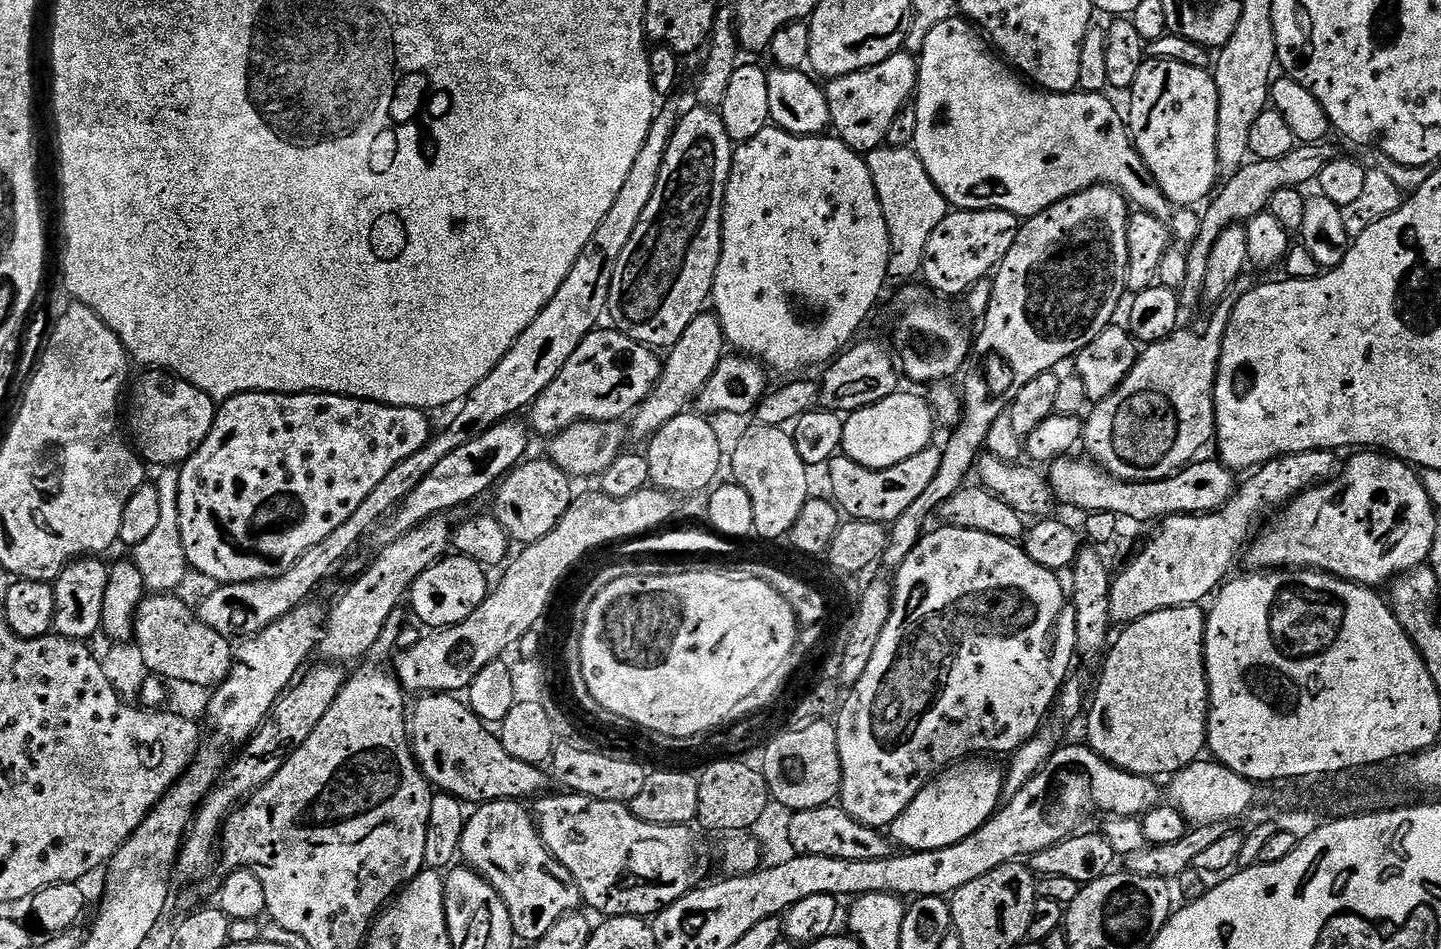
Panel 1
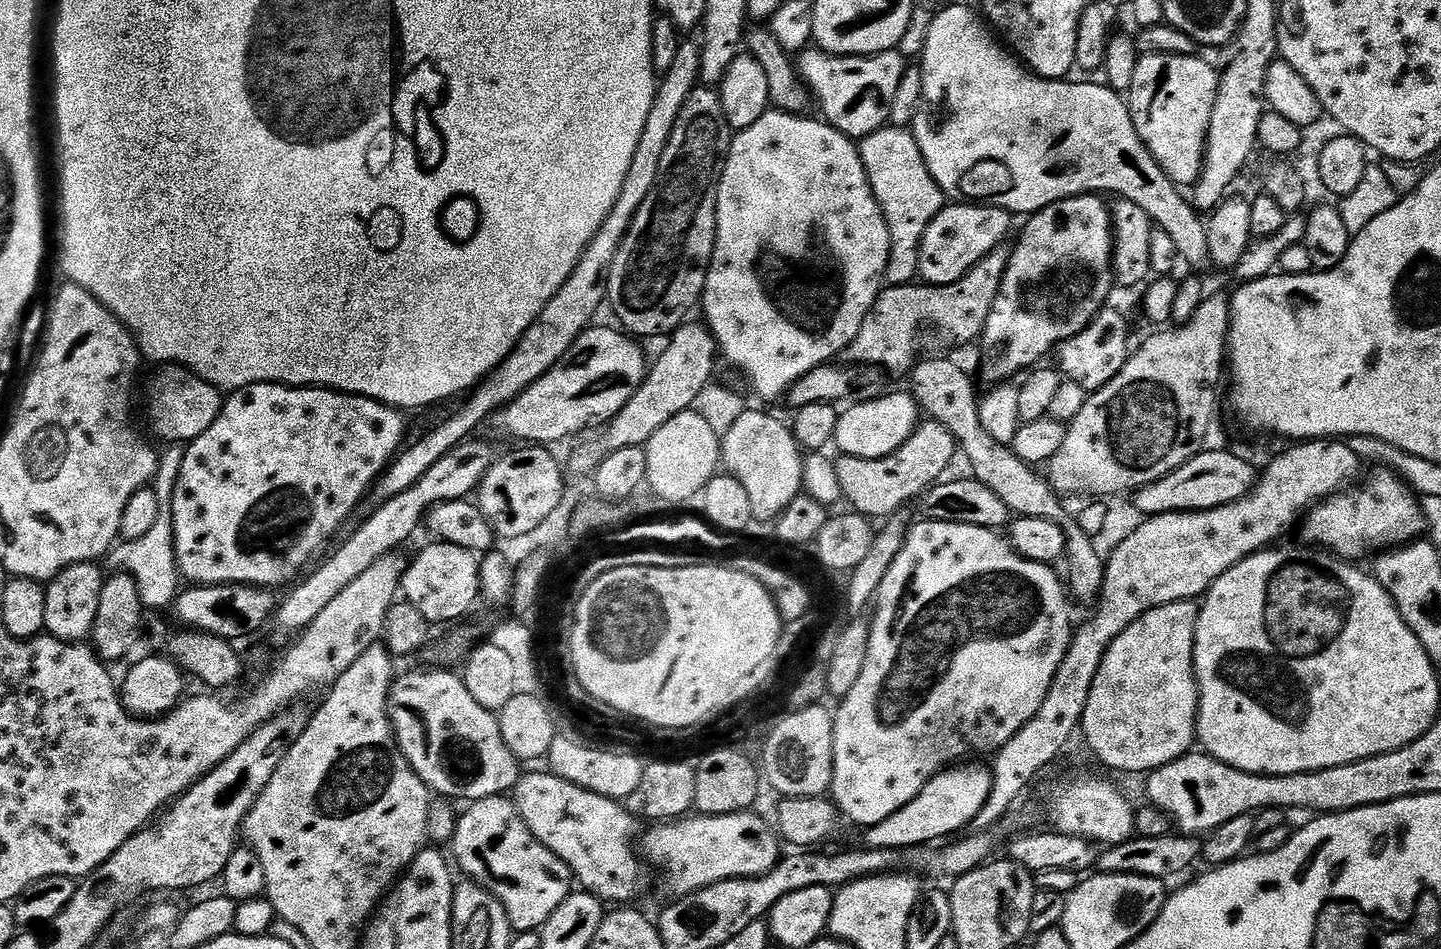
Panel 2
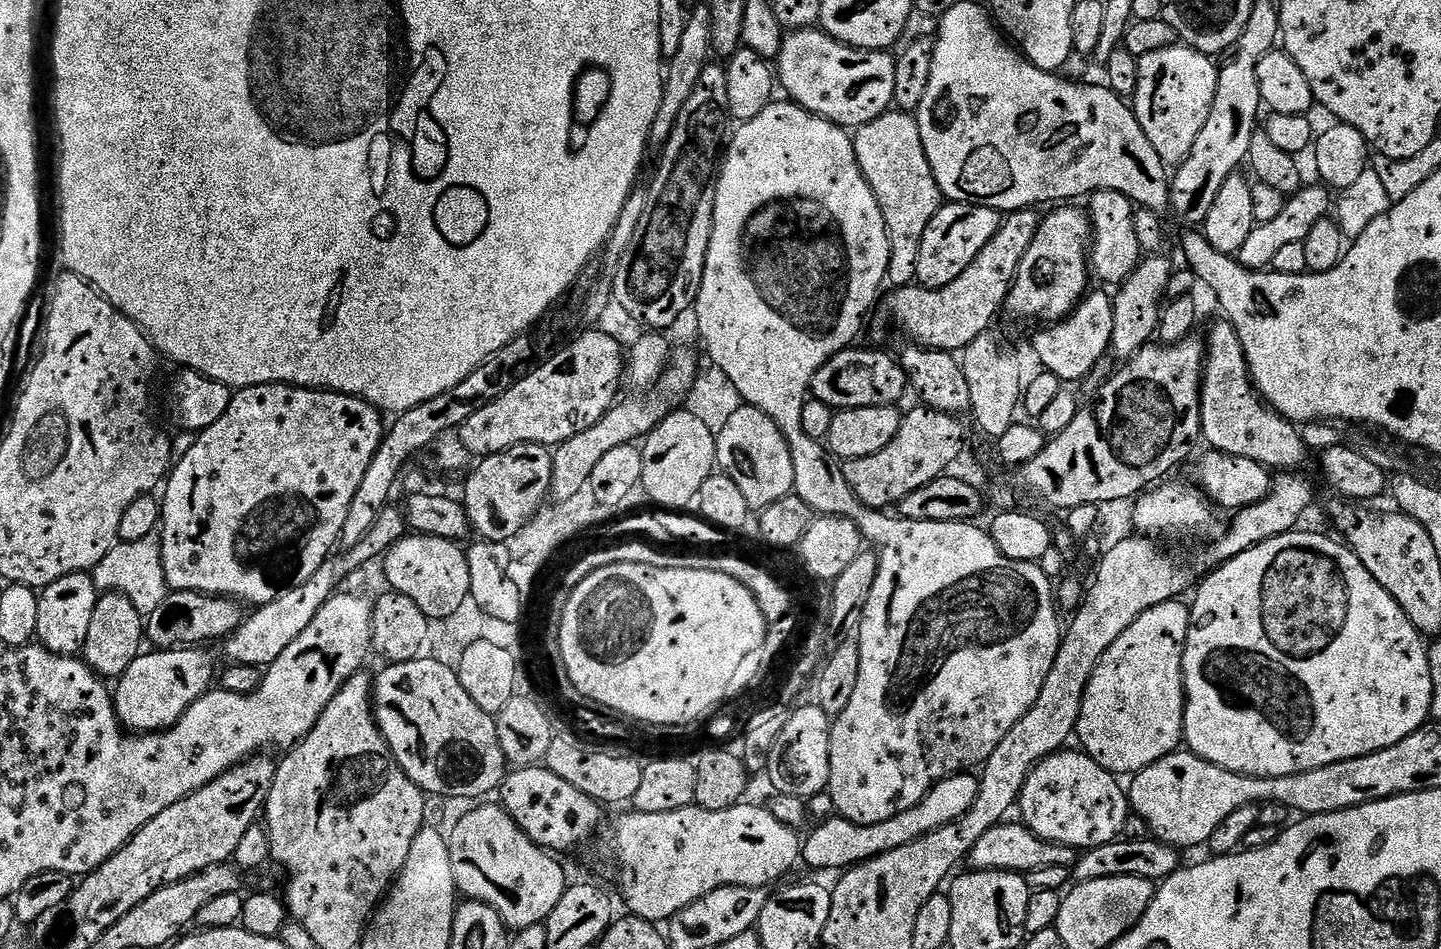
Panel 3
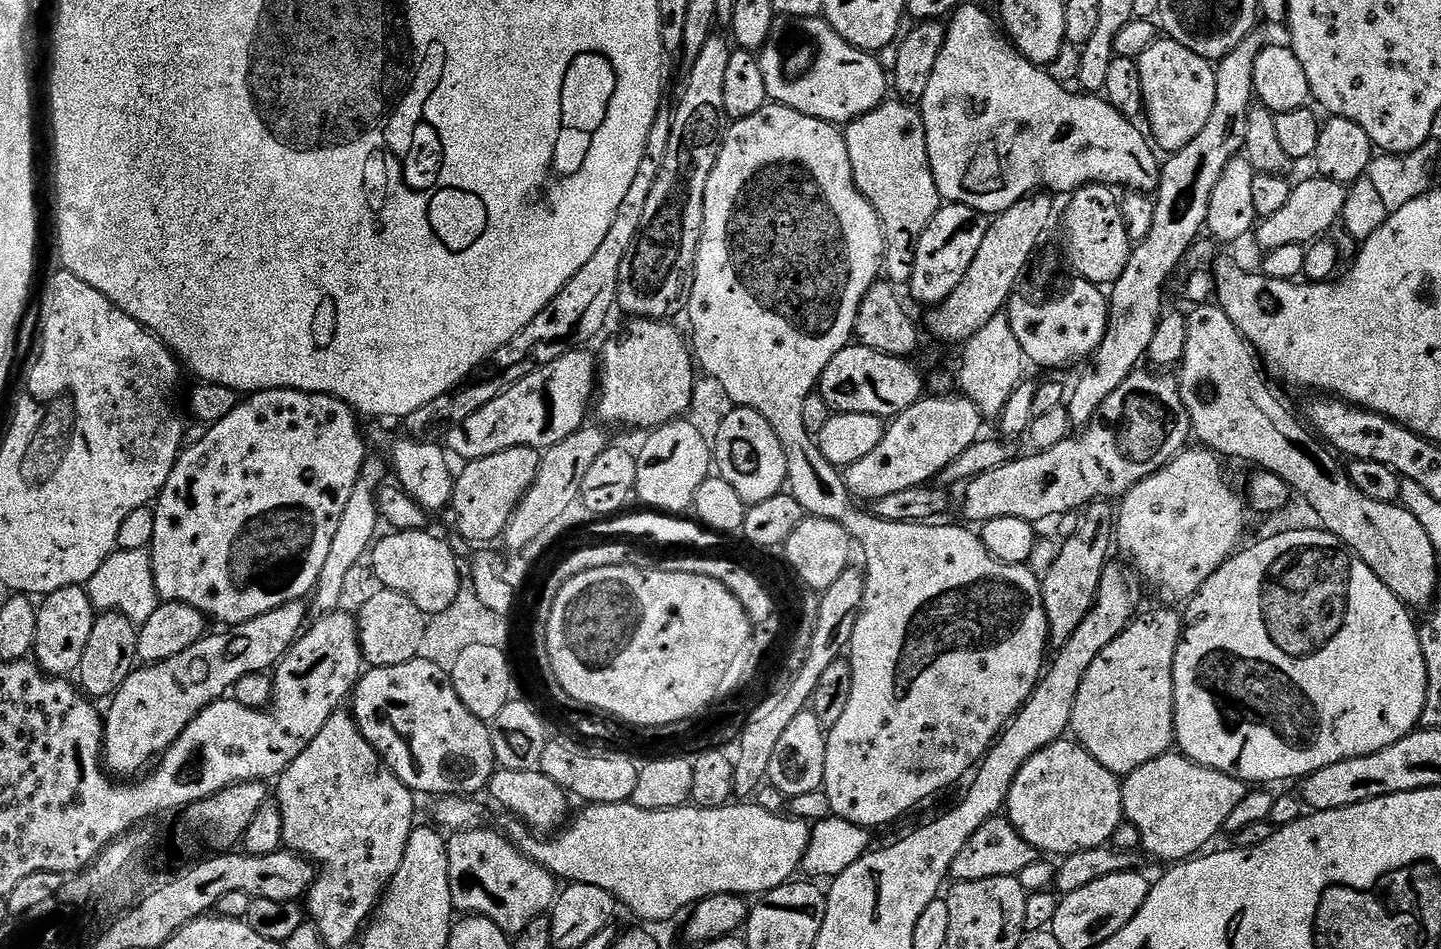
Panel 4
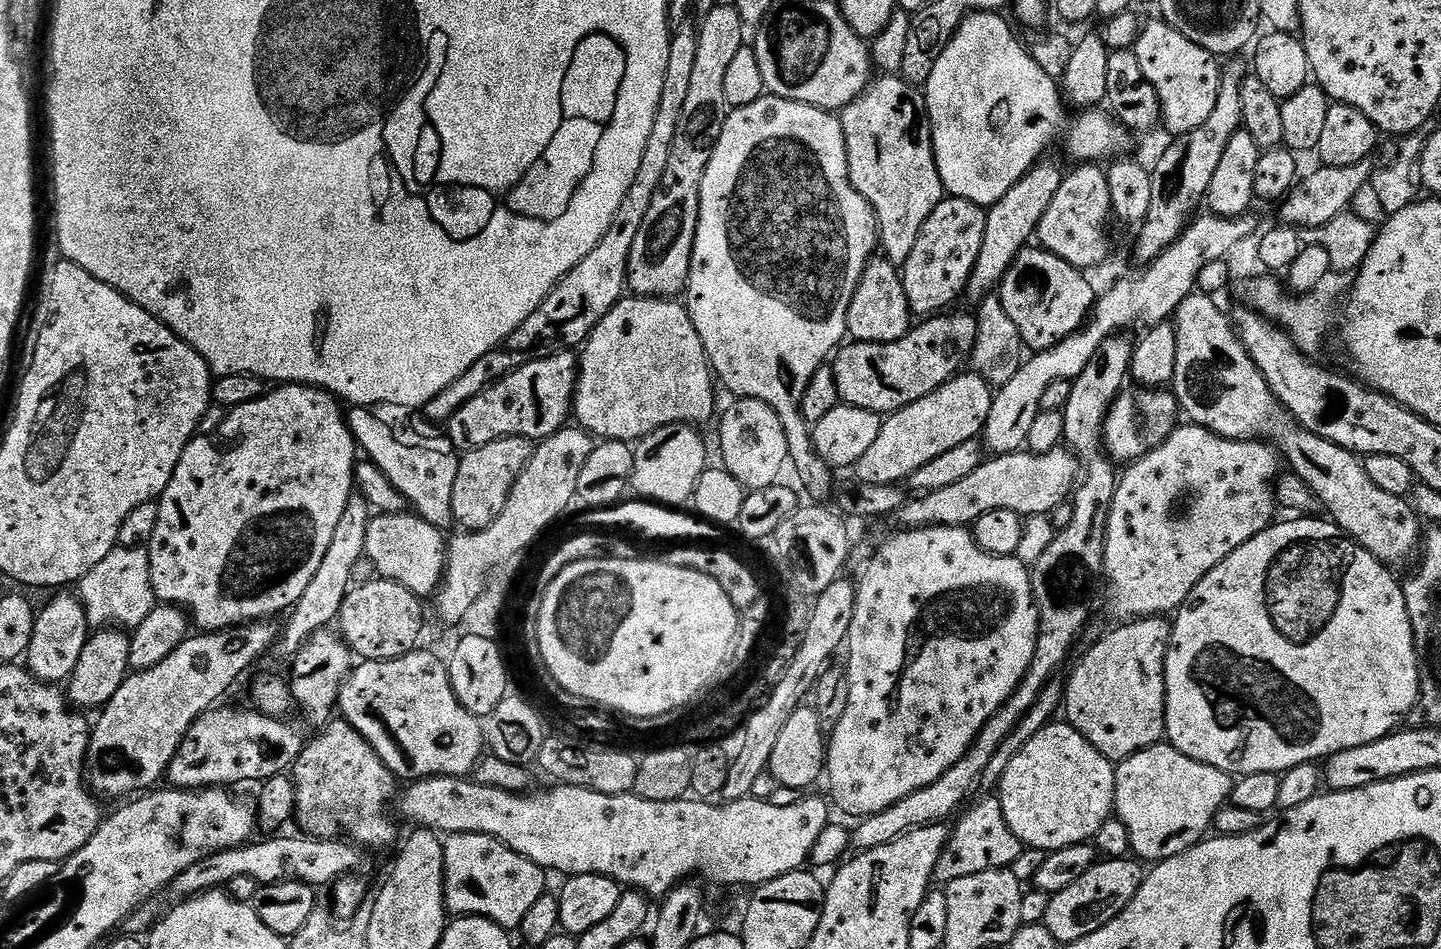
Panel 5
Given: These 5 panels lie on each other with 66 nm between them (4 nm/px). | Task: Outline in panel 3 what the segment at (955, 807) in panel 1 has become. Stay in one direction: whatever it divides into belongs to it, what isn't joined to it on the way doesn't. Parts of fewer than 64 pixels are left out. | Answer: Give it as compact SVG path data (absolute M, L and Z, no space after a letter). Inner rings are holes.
M975 775L947 776L942 782L938 782L931 788L926 794L926 798L922 798L922 802L918 802L918 806L914 806L886 822L852 824L843 818L828 820L825 824L818 825L808 837L806 835L803 837L801 861L816 870L839 869L838 871L841 871L867 860L873 860L875 856L881 856L890 850L898 850L902 846L914 842L920 836L924 836L927 832L932 832L935 828L941 828L962 818L962 814L966 814L966 810L970 810L970 806L974 806L979 789L980 781Z

